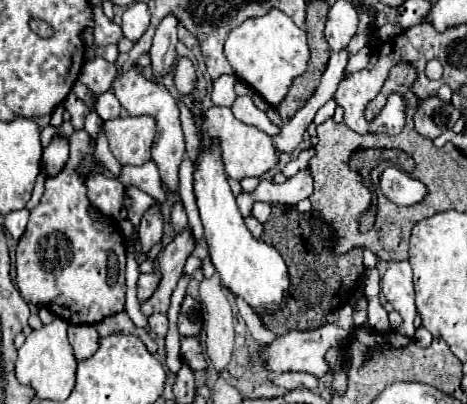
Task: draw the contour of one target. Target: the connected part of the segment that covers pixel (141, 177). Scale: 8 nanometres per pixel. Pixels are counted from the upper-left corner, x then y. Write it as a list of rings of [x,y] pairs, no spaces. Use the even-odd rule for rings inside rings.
[[[145,162],[143,166],[123,166],[123,176],[119,178],[119,182],[137,186],[139,190],[151,194],[159,202],[165,200],[165,190],[157,166],[153,162]]]

